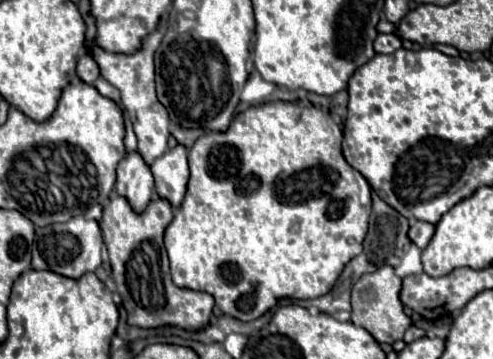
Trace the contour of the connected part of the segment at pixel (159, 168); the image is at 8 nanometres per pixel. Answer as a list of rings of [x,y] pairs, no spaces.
[[[178,143],[174,149],[166,151],[160,159],[152,163],[156,193],[168,199],[174,209],[182,203],[186,193],[186,183],[190,177],[186,157],[188,157],[188,149]]]

